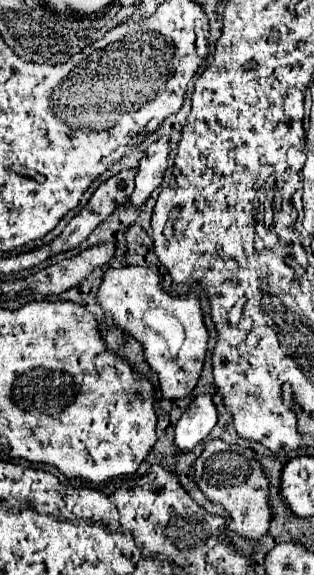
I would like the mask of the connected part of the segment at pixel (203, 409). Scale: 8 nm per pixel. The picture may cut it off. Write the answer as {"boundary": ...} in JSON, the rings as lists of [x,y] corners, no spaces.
{"boundary":[[[198,394],[174,428],[174,444],[180,450],[194,450],[214,428],[216,406],[210,394]]]}

